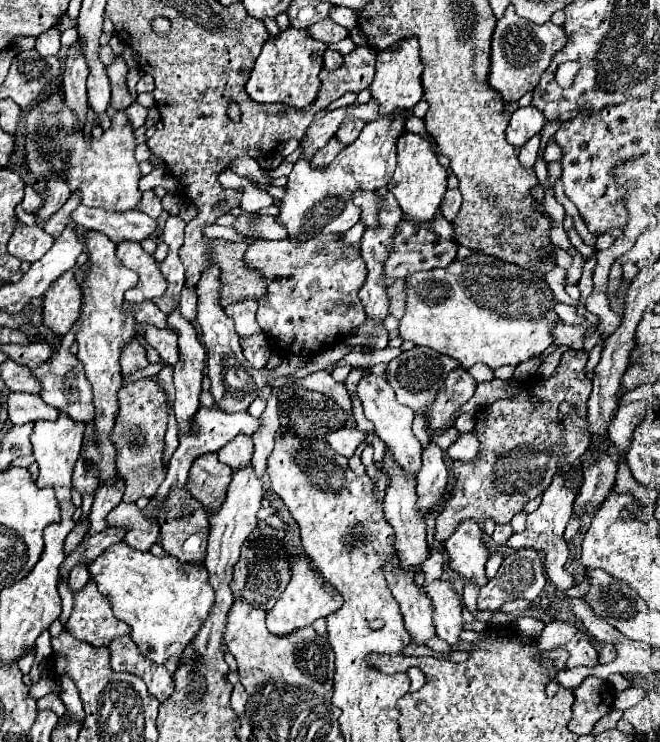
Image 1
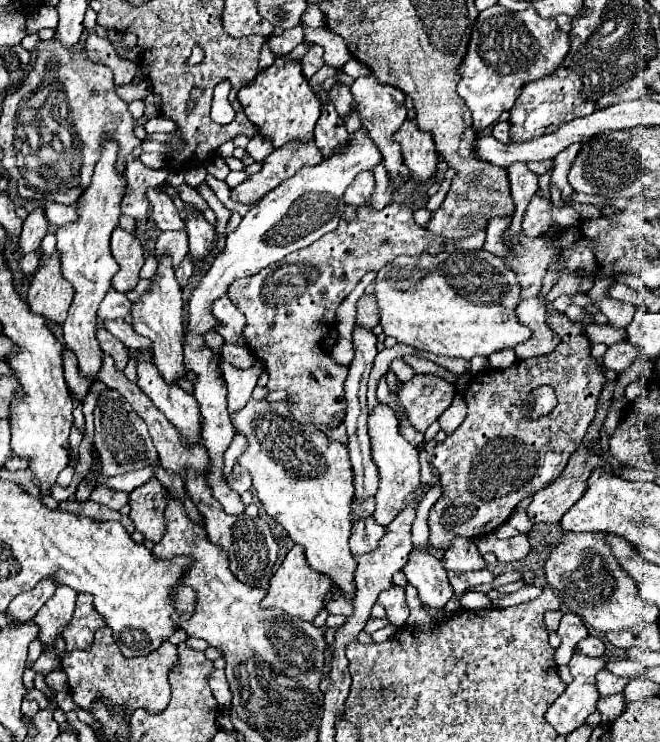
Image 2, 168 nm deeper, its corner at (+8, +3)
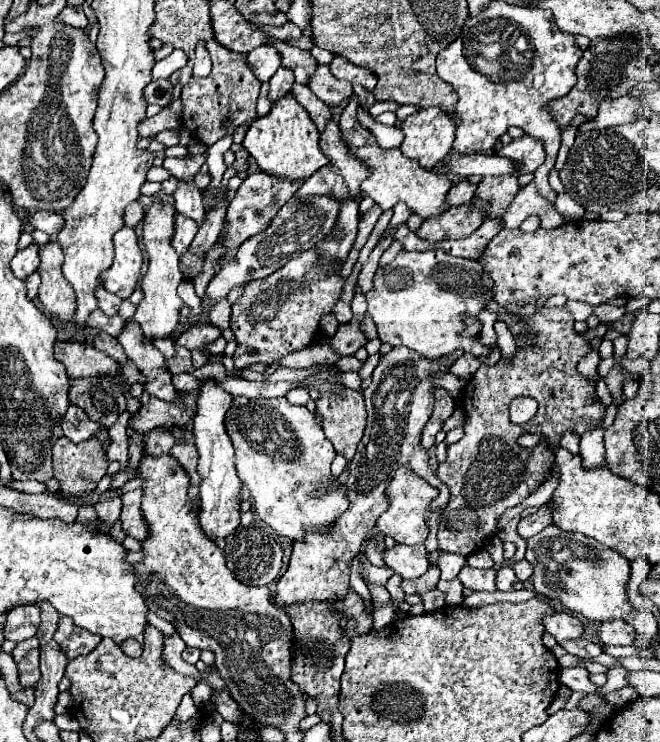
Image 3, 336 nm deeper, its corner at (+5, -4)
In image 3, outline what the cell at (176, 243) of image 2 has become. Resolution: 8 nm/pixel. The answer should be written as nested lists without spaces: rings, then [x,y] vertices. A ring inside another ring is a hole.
[[[180,214],[174,216],[174,236],[172,236],[172,248],[178,252],[178,254],[184,254],[186,248],[190,246],[190,242],[194,240],[198,232],[198,226],[196,222],[192,222],[190,218],[184,218]]]

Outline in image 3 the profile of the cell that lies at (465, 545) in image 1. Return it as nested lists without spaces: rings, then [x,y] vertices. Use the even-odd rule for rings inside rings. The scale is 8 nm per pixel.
[[[464,564],[458,578],[466,588],[488,590],[488,592],[496,590],[496,570],[494,568],[470,568],[468,564]]]

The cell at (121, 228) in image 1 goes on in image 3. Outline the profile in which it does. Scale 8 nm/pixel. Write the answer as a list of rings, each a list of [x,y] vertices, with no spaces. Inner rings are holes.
[[[34,212],[28,216],[28,222],[36,228],[36,230],[42,230],[50,236],[58,234],[64,226],[64,218],[62,214],[56,214],[56,212]]]

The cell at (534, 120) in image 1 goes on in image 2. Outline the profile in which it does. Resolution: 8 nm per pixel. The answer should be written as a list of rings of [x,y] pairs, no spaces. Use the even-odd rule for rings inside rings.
[[[499,121],[499,123],[495,123],[493,125],[493,133],[491,133],[493,137],[497,137],[499,141],[503,141],[503,143],[509,143],[509,121]]]

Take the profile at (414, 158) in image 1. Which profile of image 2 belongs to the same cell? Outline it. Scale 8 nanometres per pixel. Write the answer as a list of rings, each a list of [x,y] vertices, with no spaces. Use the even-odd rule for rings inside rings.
[[[405,119],[393,139],[401,145],[405,165],[413,171],[411,177],[417,181],[427,181],[437,169],[437,149],[431,133],[421,131],[415,121]]]

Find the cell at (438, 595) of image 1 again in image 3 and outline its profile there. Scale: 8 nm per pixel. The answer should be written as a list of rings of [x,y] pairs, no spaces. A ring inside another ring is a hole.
[[[398,544],[392,550],[384,550],[384,562],[396,574],[400,574],[402,580],[416,580],[430,568],[424,544],[416,546]]]

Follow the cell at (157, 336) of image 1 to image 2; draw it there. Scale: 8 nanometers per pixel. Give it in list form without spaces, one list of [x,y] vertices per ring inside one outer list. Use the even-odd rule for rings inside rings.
[[[111,319],[111,321],[105,321],[105,329],[111,331],[121,343],[125,343],[127,347],[131,349],[151,349],[151,341],[137,335],[133,331],[133,327],[129,323],[125,323],[123,319]]]

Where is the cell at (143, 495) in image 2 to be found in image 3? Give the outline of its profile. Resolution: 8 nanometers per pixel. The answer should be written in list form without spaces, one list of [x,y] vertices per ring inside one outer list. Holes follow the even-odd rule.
[[[134,490],[134,492],[126,492],[124,496],[122,496],[122,514],[120,514],[120,520],[122,520],[122,530],[128,534],[128,536],[132,536],[132,538],[136,538],[136,540],[140,540],[140,542],[144,542],[146,538],[148,538],[148,522],[146,522],[146,518],[144,518],[144,514],[142,514],[142,490]]]

